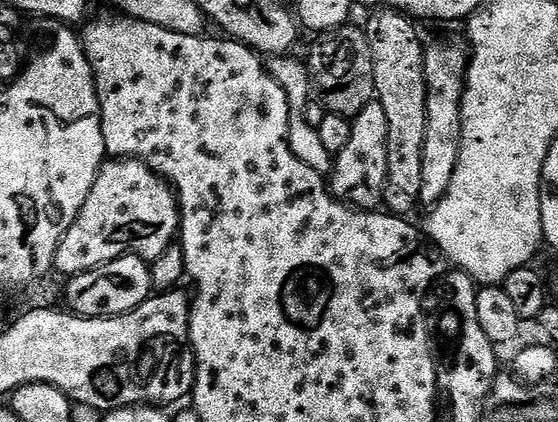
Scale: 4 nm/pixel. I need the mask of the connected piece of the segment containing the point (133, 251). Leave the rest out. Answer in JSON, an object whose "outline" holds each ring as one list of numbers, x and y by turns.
{"outline":[[112,158,109,159,100,168,100,173,96,176,94,186,90,190,90,194,86,198,86,202,82,206,82,210,78,214,78,218,74,218,74,222,70,226,70,230,60,240,60,245,56,251,55,271,61,272,64,278,71,278,78,275,79,272,88,272,91,268,97,268,103,264,108,264,112,260,117,260,123,256,140,256,146,261,157,260,163,252,177,239,180,231,180,205,176,202,176,194,171,184,167,180,163,180,161,176,152,172,140,160,129,160,127,158]]}

